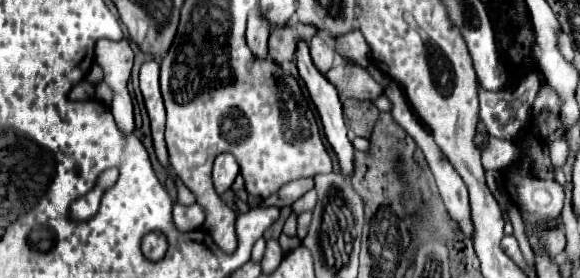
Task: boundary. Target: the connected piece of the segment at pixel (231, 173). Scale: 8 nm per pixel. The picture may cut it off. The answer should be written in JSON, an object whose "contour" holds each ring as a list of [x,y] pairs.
{"contour":[[[221,153],[213,165],[213,187],[219,195],[223,195],[235,181],[239,173],[239,165],[231,153]]]}

